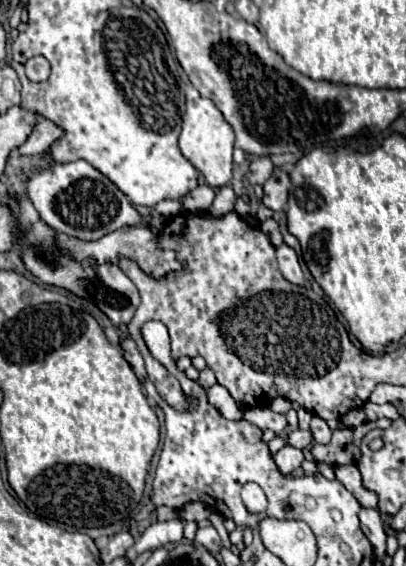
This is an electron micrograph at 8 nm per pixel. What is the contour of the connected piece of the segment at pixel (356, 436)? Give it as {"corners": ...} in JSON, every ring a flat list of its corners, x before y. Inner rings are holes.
{"corners":[[366,423,360,427,352,429,342,429,334,431,334,437,328,445,312,445,312,455,318,463,330,463,332,467,346,465,346,463,356,463,360,457,360,439,372,429,374,425]]}

